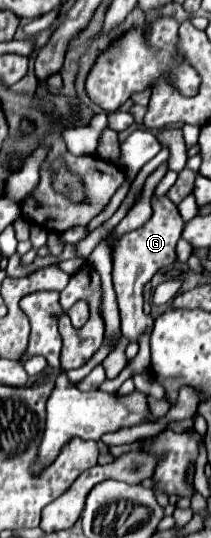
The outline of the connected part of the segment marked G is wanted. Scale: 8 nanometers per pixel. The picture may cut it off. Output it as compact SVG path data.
M152 195L152 217L138 229L114 237L112 243L112 283L116 291L116 303L120 309L120 329L122 335L126 335L130 341L138 341L138 335L144 331L150 331L154 321L150 315L144 315L142 305L142 289L144 285L164 269L166 265L176 263L176 243L182 237L184 231L184 219L180 217L176 205L166 197L154 197Z

